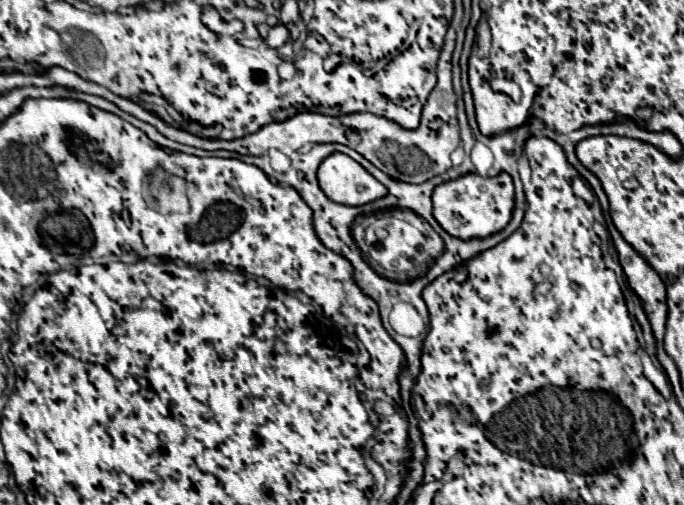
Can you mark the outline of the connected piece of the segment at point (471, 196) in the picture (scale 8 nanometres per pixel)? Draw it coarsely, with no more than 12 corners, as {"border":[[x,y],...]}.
{"border":[[475,172],[433,190],[445,232],[491,236],[513,214],[507,172]]}

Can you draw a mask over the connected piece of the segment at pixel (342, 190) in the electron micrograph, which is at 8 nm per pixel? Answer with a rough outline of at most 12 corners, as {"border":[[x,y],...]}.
{"border":[[341,152],[321,162],[317,180],[333,202],[361,206],[387,194]]}

